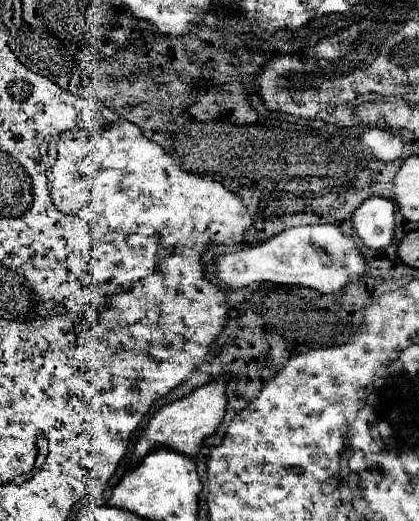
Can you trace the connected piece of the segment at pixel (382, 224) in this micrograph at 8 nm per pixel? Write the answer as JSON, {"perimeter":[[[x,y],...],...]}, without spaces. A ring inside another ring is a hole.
{"perimeter":[[[385,197],[365,199],[351,217],[351,227],[365,247],[383,249],[393,239],[395,203]]]}

